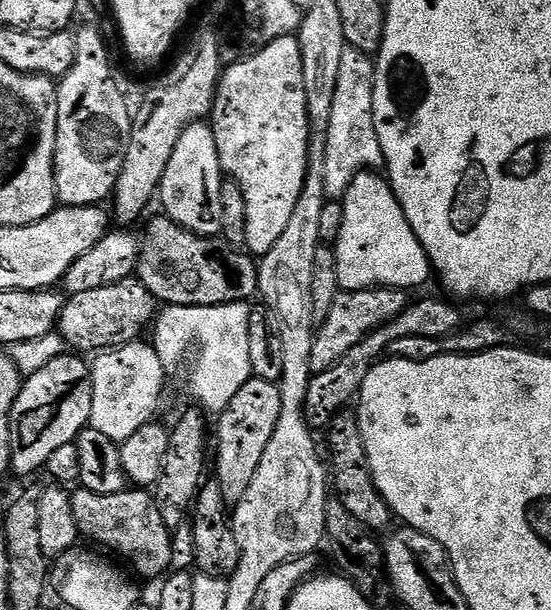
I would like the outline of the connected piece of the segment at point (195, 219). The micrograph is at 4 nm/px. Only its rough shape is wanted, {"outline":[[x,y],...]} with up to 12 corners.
{"outline":[[190,123],[160,182],[163,214],[219,236],[224,180],[211,126]]}

